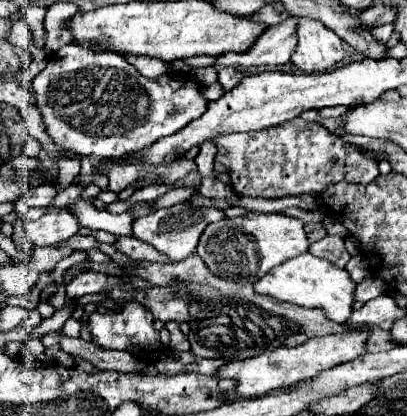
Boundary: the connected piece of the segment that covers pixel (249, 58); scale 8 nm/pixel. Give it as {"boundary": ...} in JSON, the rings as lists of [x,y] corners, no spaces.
{"boundary":[[[288,17],[280,25],[268,27],[258,41],[246,53],[226,53],[218,57],[214,69],[222,67],[278,67],[290,61],[290,55],[296,49],[296,25],[298,17]]]}

